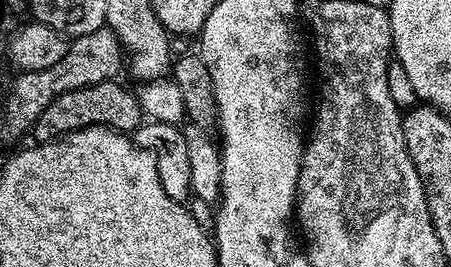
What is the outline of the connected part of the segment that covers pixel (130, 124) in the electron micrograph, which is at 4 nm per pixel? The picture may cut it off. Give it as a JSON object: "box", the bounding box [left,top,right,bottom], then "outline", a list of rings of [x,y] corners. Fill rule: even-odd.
{"box":[33,79,145,142],"outline":[[[118,79],[97,82],[97,86],[85,86],[81,90],[69,90],[69,94],[61,94],[41,110],[41,118],[37,118],[33,129],[34,139],[39,142],[66,138],[69,133],[89,126],[101,125],[114,132],[134,133],[145,117],[139,105],[138,95],[119,85]]]}

